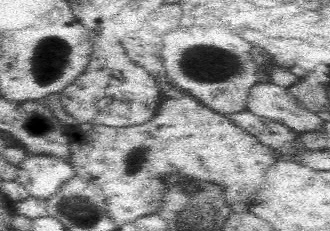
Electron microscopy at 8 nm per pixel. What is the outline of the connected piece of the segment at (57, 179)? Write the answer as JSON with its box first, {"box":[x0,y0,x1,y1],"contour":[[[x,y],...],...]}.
{"box":[18,155,75,202],"contour":[[[36,155],[34,159],[26,159],[24,163],[36,163],[36,181],[28,181],[28,185],[24,185],[18,193],[26,195],[33,202],[36,199],[46,201],[66,180],[75,175],[72,165],[54,155]]]}

